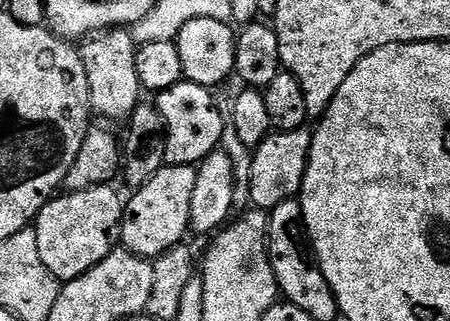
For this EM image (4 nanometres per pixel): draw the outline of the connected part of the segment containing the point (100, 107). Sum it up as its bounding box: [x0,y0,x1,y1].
[80,26,143,121]

